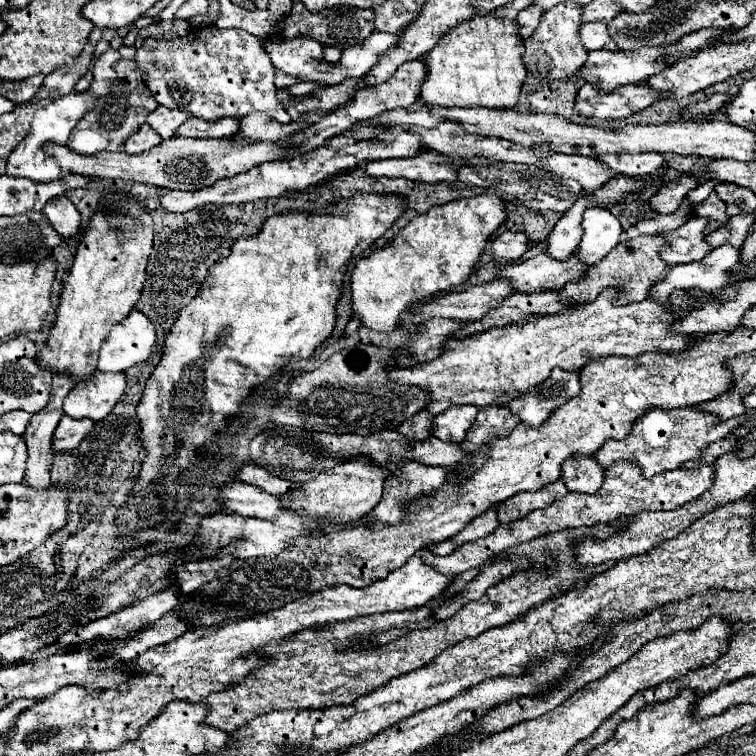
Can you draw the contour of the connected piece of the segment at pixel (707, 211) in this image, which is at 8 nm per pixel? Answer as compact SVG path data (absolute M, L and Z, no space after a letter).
M711 192L711 194L703 200L703 204L695 206L695 214L697 214L697 216L707 216L707 218L711 218L713 224L709 224L709 230L713 232L713 230L717 230L717 228L723 226L723 224L729 224L729 216L727 216L725 208L727 208L727 204L725 204L715 192Z

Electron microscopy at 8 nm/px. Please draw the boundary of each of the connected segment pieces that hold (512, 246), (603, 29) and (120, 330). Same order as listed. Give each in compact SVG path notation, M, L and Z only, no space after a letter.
M503 232L491 244L495 262L499 262L499 264L515 262L517 258L521 258L521 254L525 254L527 242L529 242L527 236L521 232Z
M583 24L579 38L585 50L615 50L617 46L607 34L607 24Z
M133 310L125 322L117 324L105 340L97 370L101 372L125 372L127 368L145 362L157 344L157 328L155 324L141 312Z

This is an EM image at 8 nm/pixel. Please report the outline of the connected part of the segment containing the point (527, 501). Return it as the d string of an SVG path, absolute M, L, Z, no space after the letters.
M557 480L557 482L547 484L545 488L541 488L537 492L523 492L523 494L511 496L509 500L499 504L499 522L521 520L529 512L539 510L539 508L547 508L555 500L561 500L567 492L569 490L565 488L563 480Z

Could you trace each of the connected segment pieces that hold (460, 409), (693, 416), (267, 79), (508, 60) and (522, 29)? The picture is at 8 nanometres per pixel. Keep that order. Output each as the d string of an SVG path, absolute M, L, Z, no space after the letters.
M469 404L447 408L445 412L441 412L439 416L433 418L433 422L437 426L435 436L449 444L461 444L461 440L465 440L465 436L467 436L467 430L473 426L477 412L479 412L479 408L473 408Z
M651 408L649 412L645 412L633 422L631 432L623 440L619 442L609 440L609 444L603 444L597 450L595 460L603 470L611 468L617 460L631 460L641 468L641 474L645 478L651 478L659 472L679 468L681 462L685 460L697 460L711 442L727 438L737 426L741 426L741 420L745 420L745 416L749 416L749 412L745 412L739 418L721 422L715 416L697 412L695 408L679 408L679 410L669 410L669 412L661 408Z
M205 26L191 30L185 38L147 38L137 50L135 62L153 98L167 108L185 108L191 116L207 122L265 112L280 123L289 123L291 117L275 98L277 88L273 82L273 64L257 40L259 38L245 30L219 30L215 26Z
M475 16L459 24L429 50L423 60L429 60L429 84L421 88L423 102L431 106L463 106L463 108L499 108L513 110L519 102L523 82L527 78L521 56L523 40L517 36L513 20L497 20L495 16Z
M525 8L517 14L517 24L519 24L519 36L521 38L529 38L533 34L533 30L537 28L537 20L541 18L543 10L541 8Z

